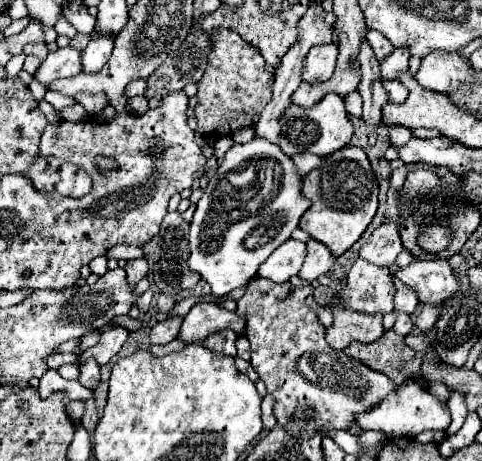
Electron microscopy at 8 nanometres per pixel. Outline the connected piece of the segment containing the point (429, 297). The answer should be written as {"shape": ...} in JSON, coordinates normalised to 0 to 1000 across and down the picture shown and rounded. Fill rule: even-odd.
{"shape":[[[859,564],[851,577],[834,581],[822,603],[846,616],[863,638],[871,659],[917,659],[946,629],[950,612],[929,564]]]}

